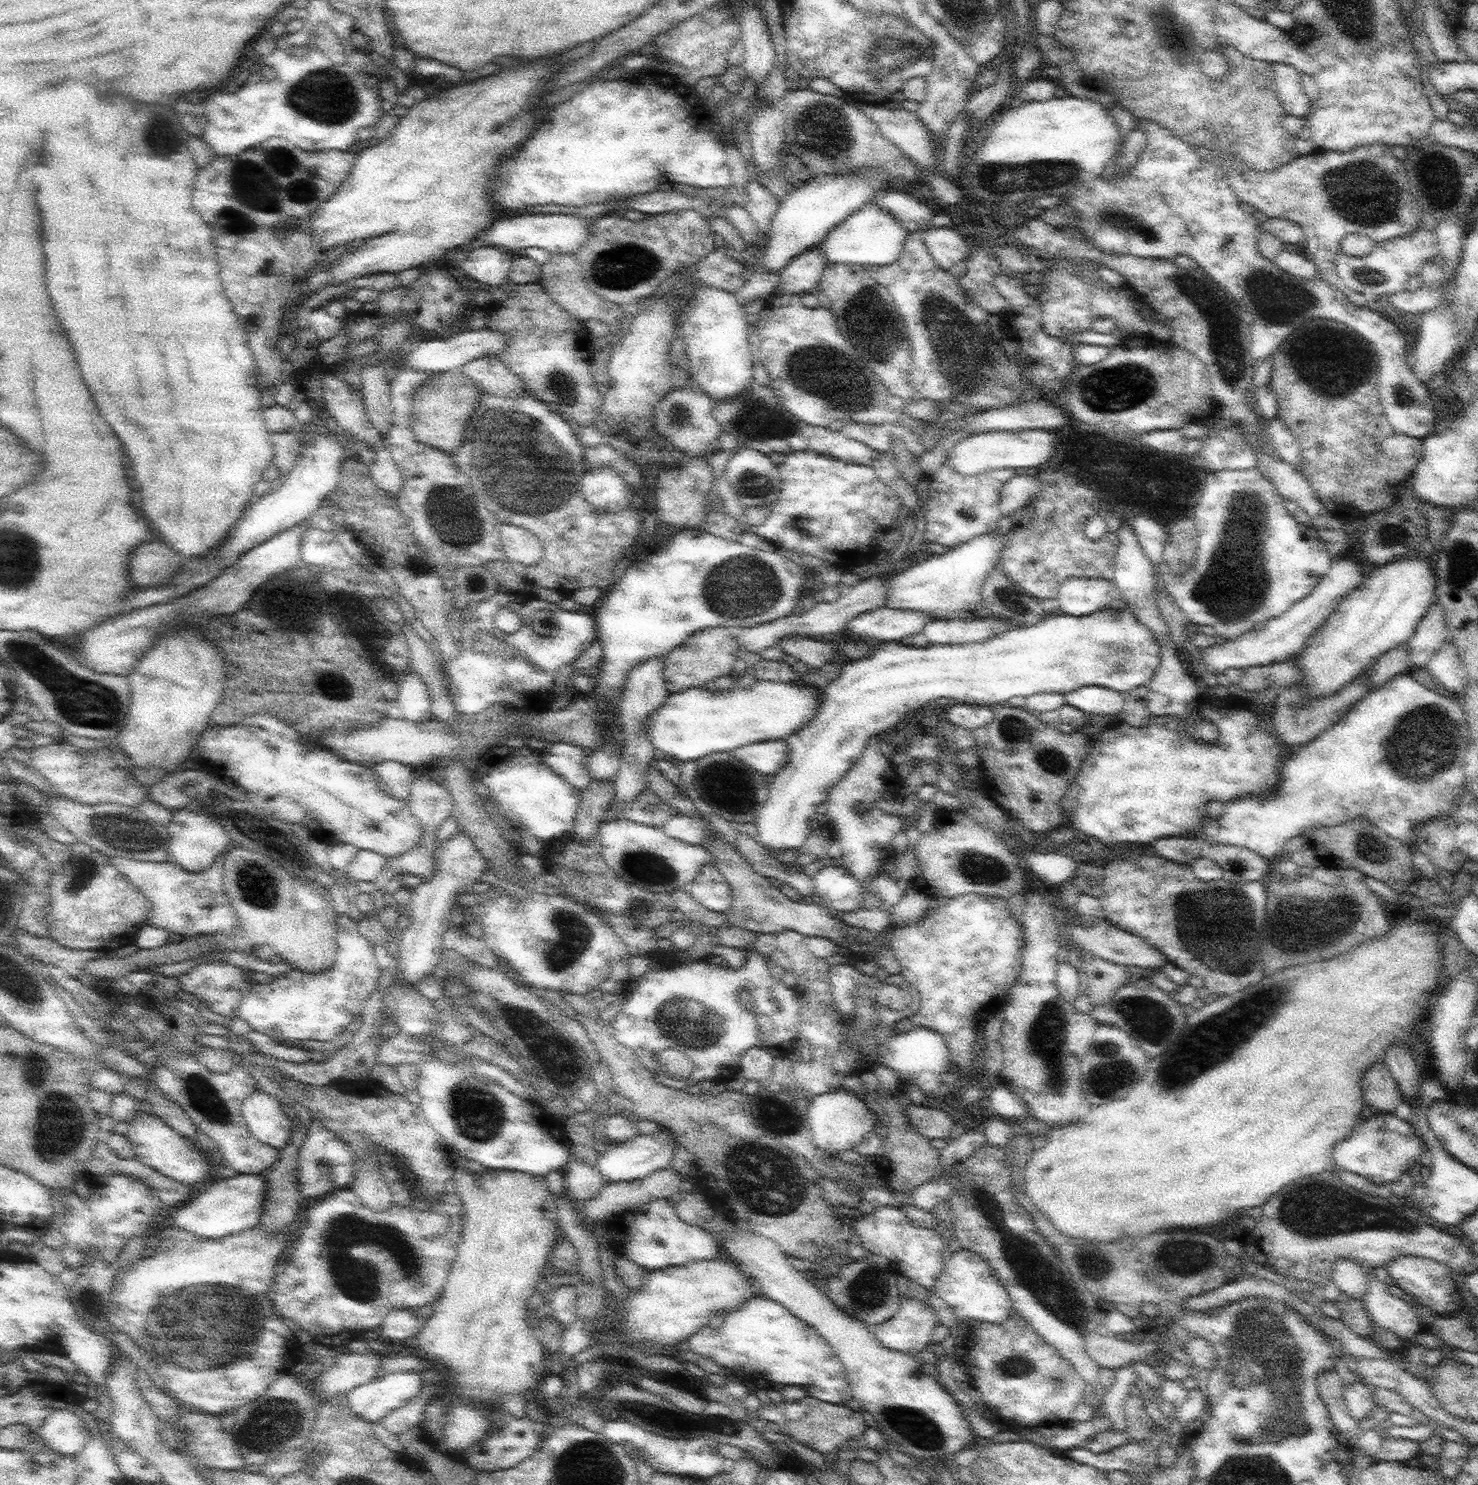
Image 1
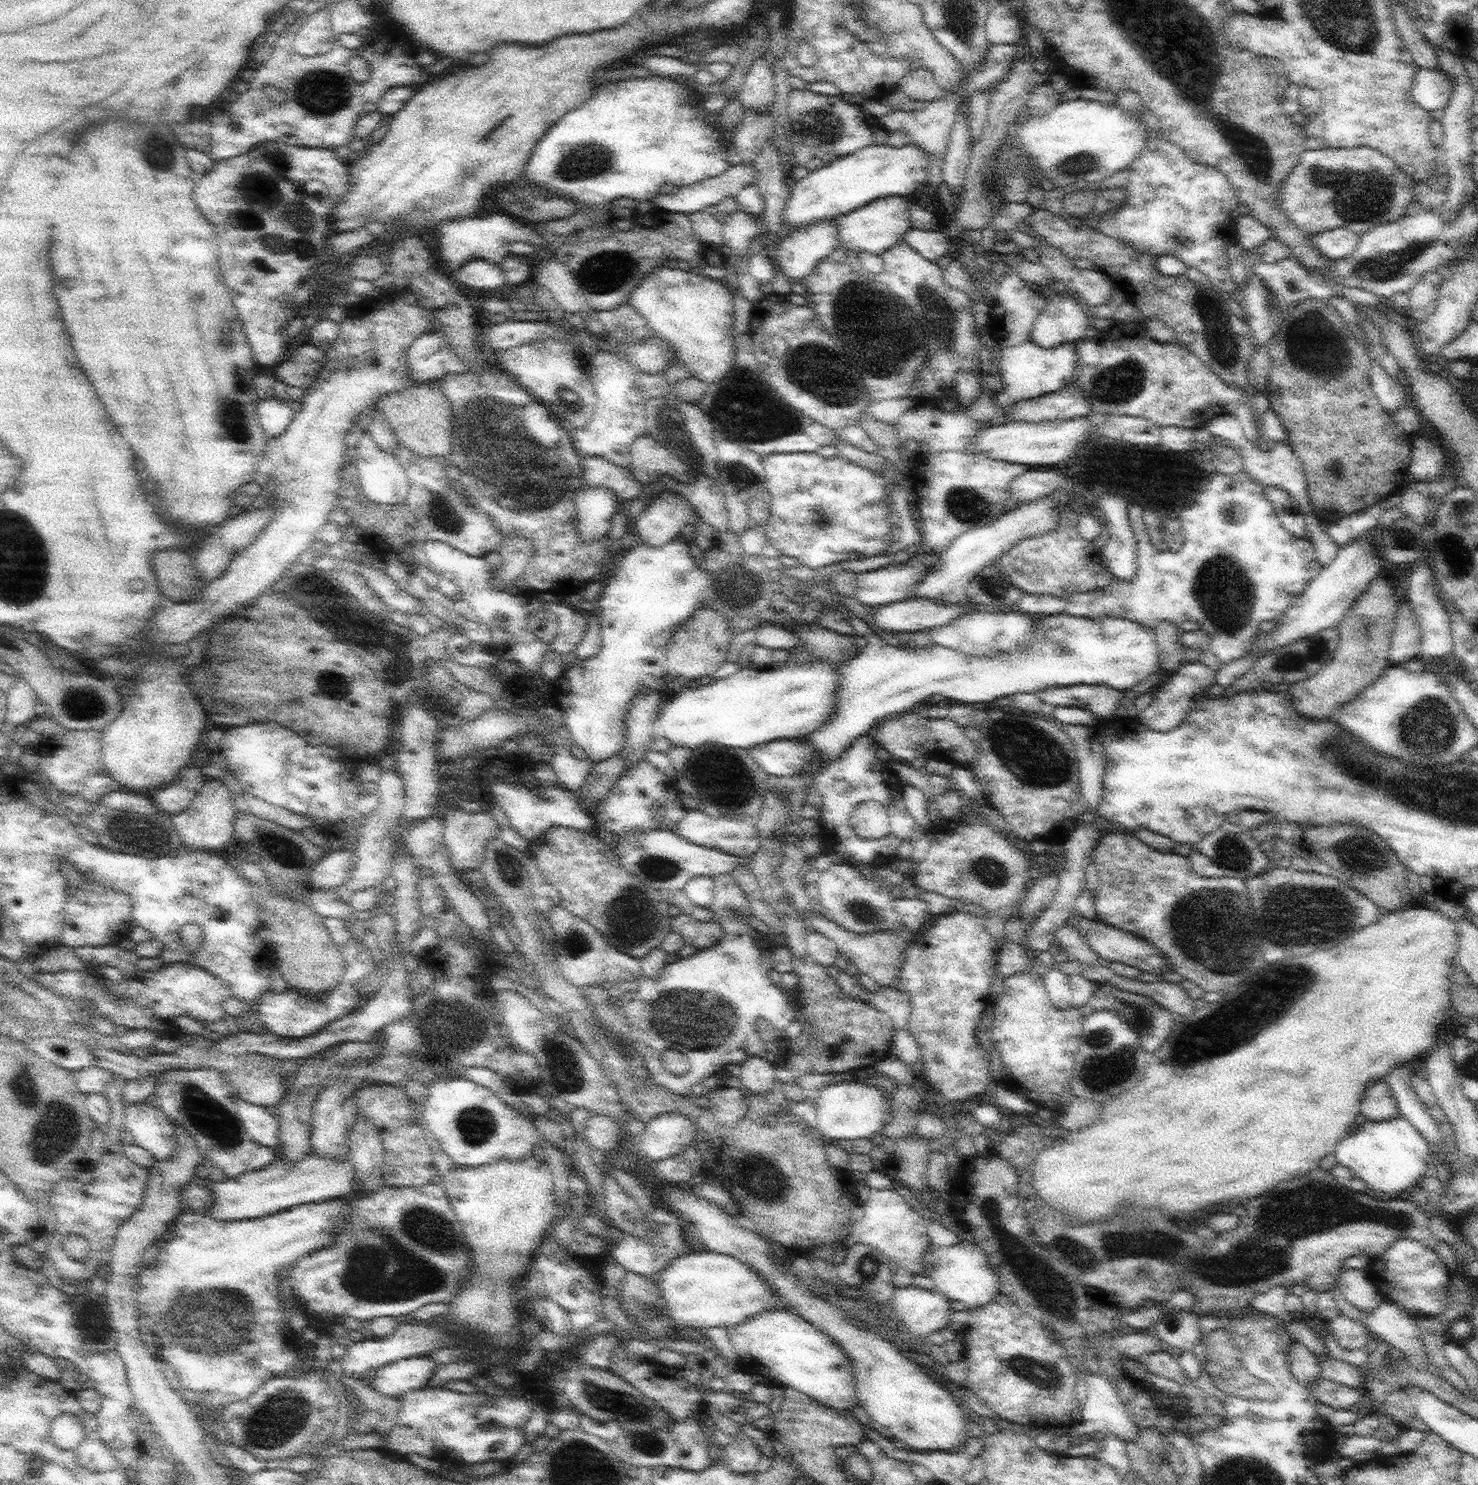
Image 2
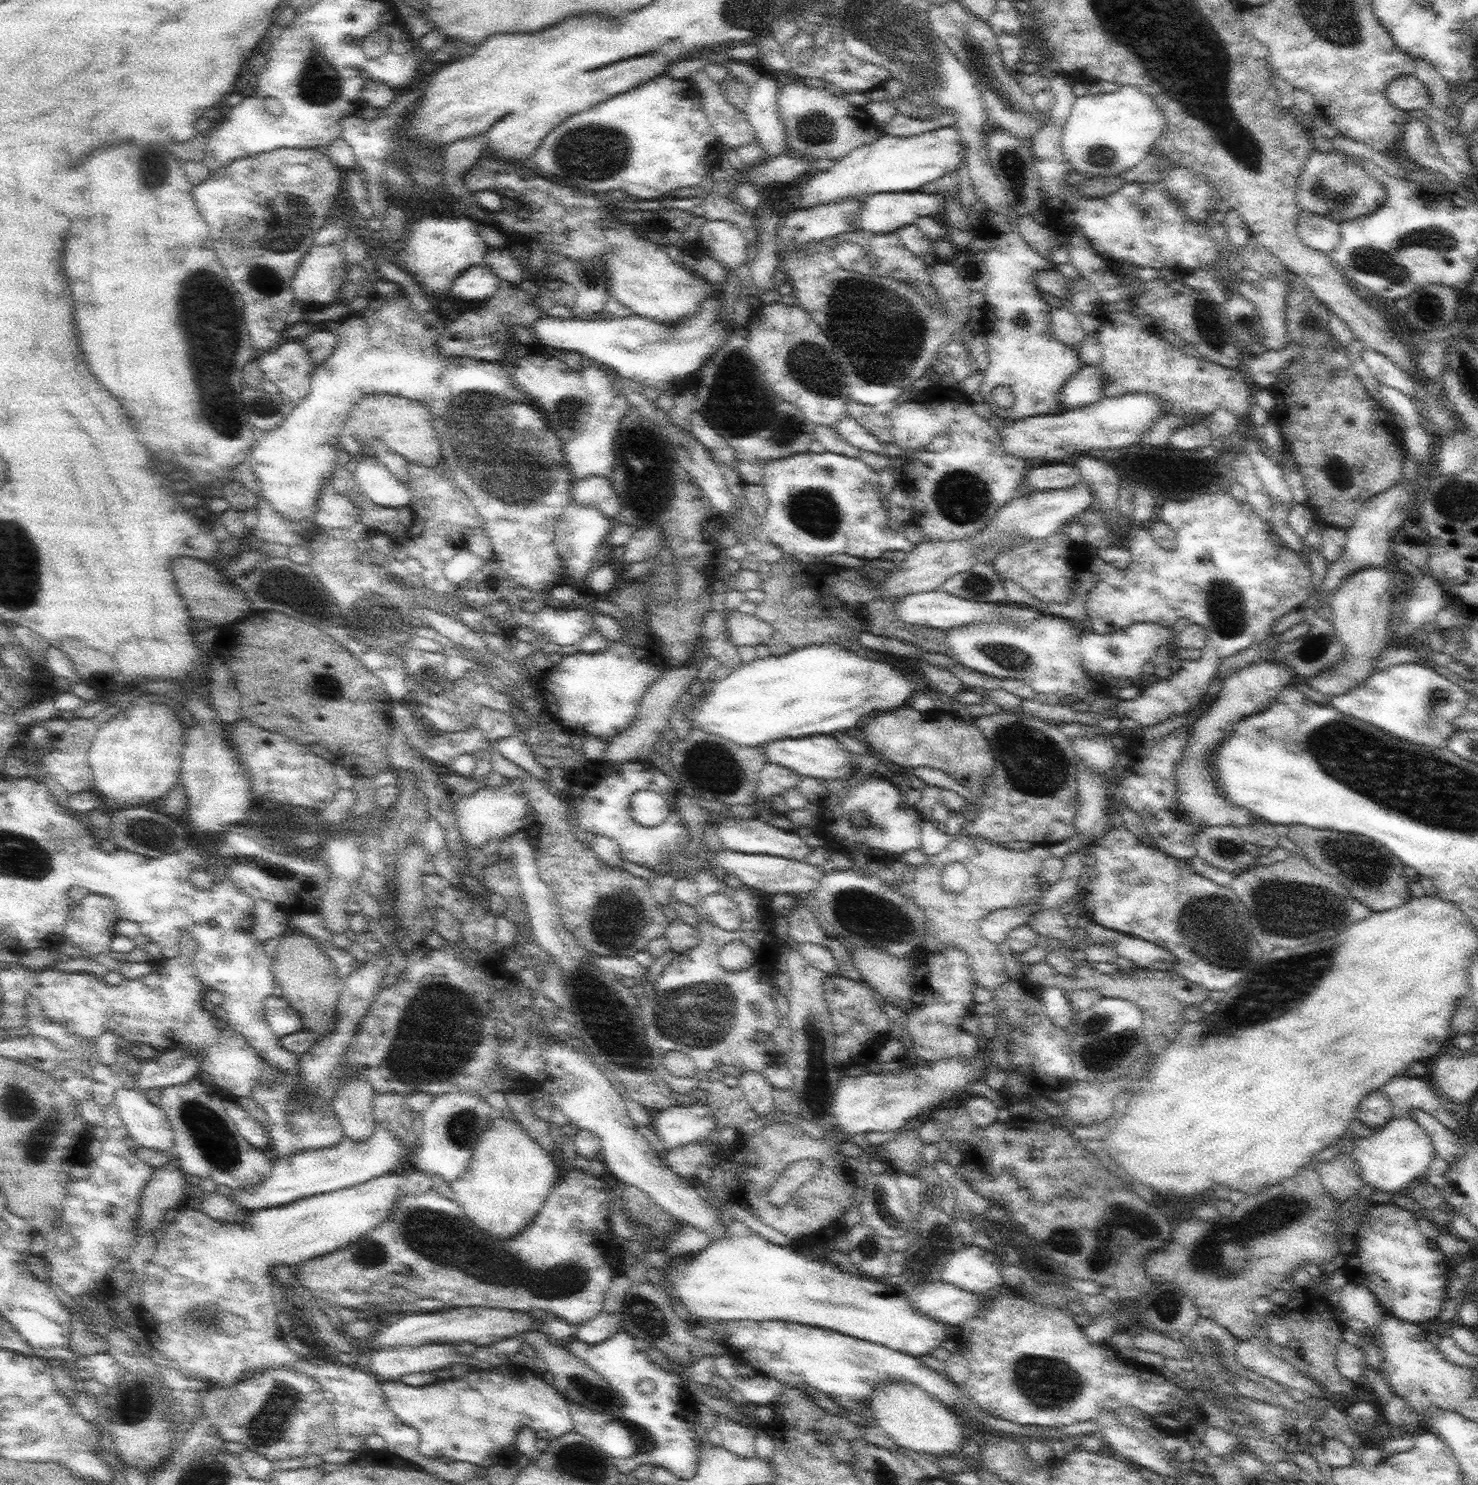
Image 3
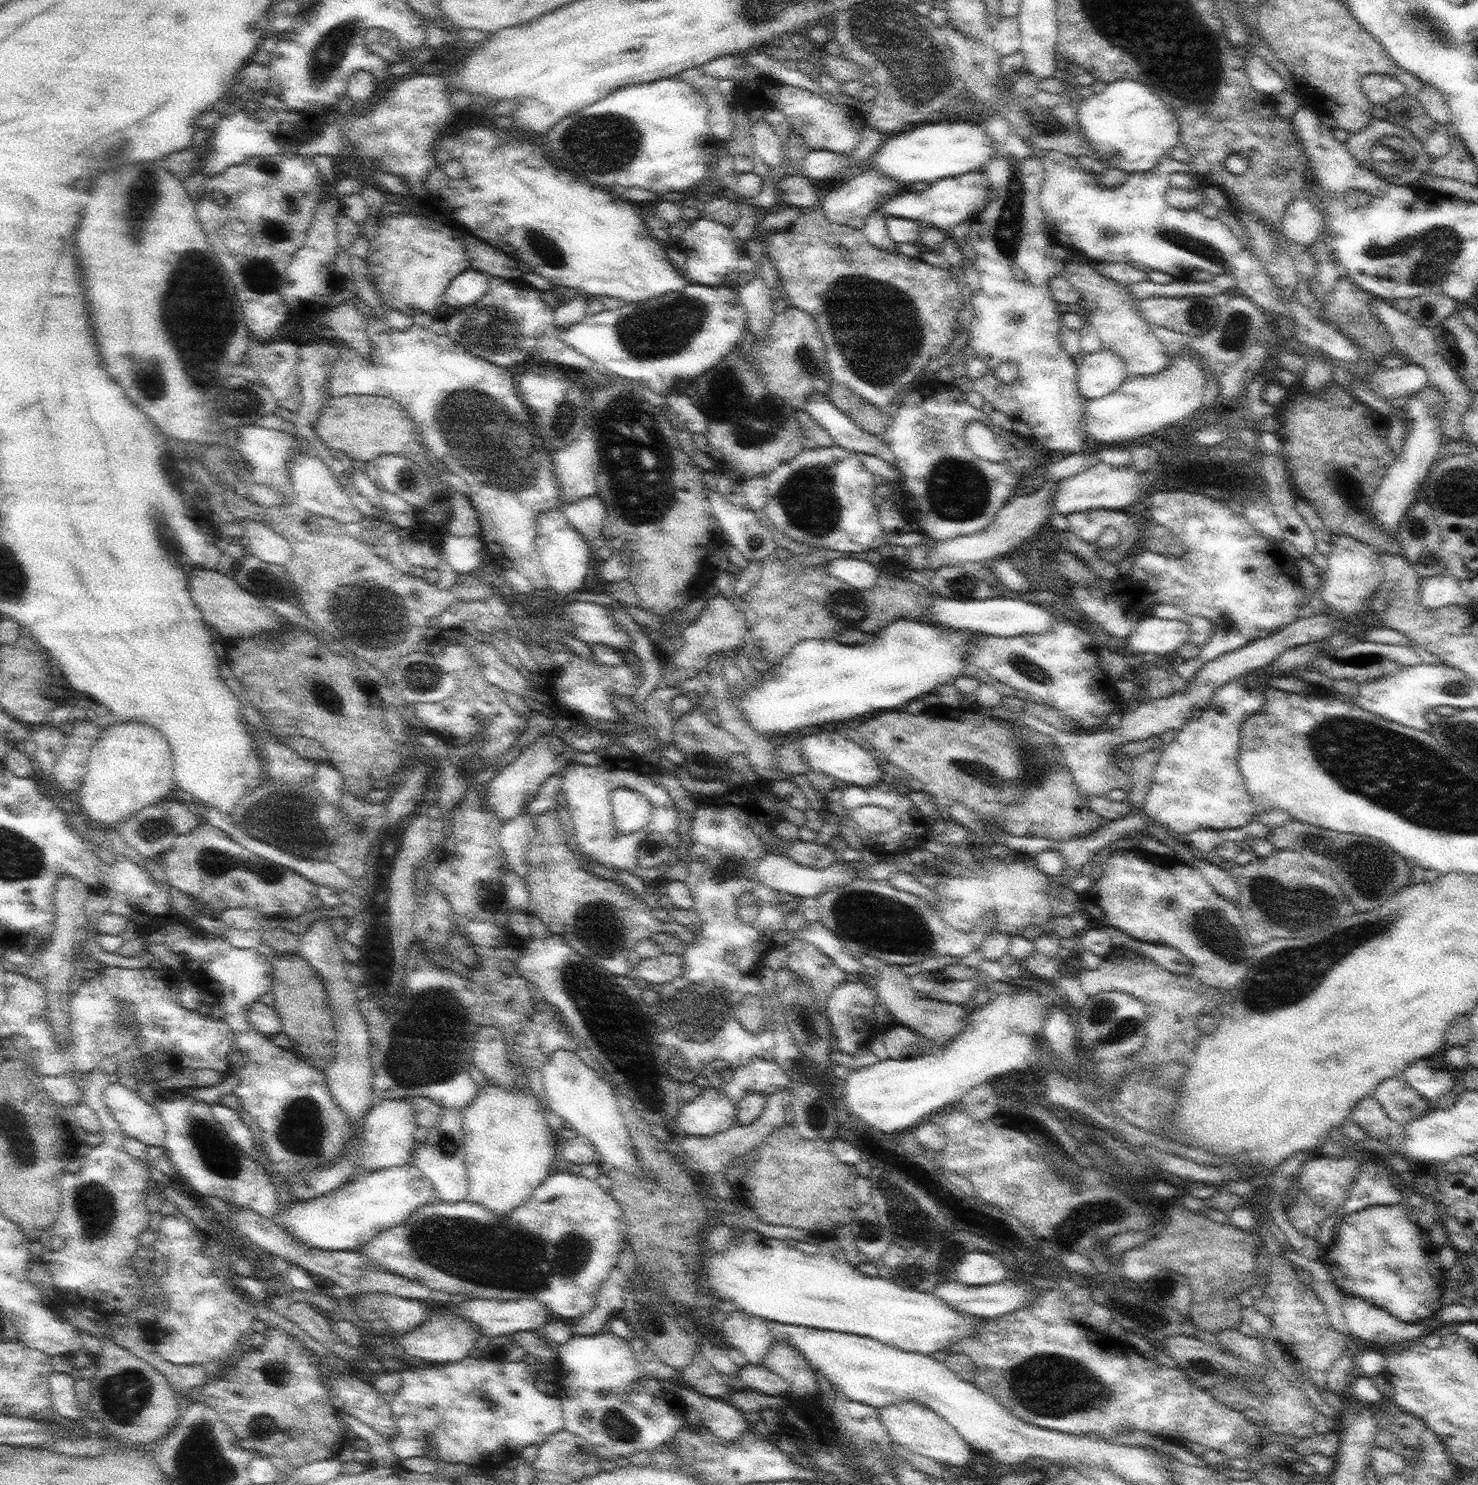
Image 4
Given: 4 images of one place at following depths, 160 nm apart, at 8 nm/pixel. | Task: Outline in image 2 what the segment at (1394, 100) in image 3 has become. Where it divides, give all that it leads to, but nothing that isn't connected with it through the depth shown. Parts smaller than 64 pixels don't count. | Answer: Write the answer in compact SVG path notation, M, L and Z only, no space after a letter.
M1440 68L1418 69L1412 83L1413 101L1424 110L1444 110L1453 91L1453 80Z

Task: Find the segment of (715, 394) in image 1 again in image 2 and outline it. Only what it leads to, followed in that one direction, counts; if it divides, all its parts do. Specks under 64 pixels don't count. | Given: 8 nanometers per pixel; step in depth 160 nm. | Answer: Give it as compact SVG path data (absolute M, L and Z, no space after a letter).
M668 261L650 271L631 292L628 304L634 307L649 323L654 333L671 342L680 363L687 367L691 377L712 384L726 376L736 362L735 338L739 335L734 328L734 293L726 283L718 282L702 274L670 266Z

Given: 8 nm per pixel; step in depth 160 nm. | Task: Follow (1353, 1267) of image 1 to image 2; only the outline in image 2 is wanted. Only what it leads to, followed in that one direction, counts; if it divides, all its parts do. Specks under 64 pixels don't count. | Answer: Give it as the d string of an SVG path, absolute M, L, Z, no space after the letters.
M1344 1268L1339 1274L1337 1280L1337 1286L1344 1298L1348 1302L1352 1303L1361 1311L1370 1311L1378 1308L1378 1305L1383 1301L1382 1295L1378 1292L1378 1289L1371 1283L1371 1280L1366 1276L1365 1269L1349 1269Z

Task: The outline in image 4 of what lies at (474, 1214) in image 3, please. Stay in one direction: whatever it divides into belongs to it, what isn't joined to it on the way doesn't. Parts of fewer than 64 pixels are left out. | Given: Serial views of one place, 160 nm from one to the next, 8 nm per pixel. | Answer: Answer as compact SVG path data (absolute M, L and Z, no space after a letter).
M489 1079L487 1085L479 1086L478 1094L476 1098L467 1106L461 1110L463 1114L463 1126L464 1126L464 1142L465 1142L465 1165L467 1166L467 1177L469 1180L469 1193L467 1196L468 1201L477 1202L479 1205L489 1208L492 1212L496 1214L508 1214L519 1206L522 1206L531 1196L532 1193L543 1184L543 1182L556 1172L554 1162L559 1158L559 1133L555 1133L548 1125L547 1111L540 1105L540 1101L534 1094L530 1087L525 1089L509 1089L508 1087L499 1086L497 1082Z

